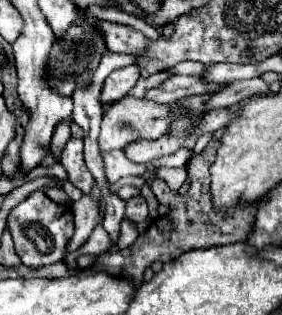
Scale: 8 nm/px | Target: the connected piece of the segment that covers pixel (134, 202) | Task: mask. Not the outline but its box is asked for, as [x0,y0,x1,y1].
[126,196,148,222]

